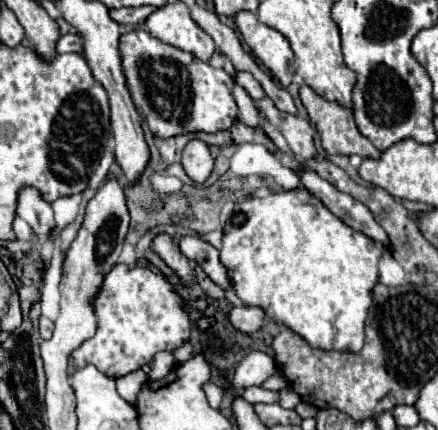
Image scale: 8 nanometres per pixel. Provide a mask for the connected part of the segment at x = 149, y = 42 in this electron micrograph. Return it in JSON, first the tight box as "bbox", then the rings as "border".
{"bbox":[120,28,238,140],"border":[[[142,28],[120,36],[120,58],[132,102],[142,110],[154,136],[166,140],[186,132],[212,134],[228,130],[238,118],[238,106],[232,96],[234,82],[226,70],[216,70],[190,52],[170,46]]]}

